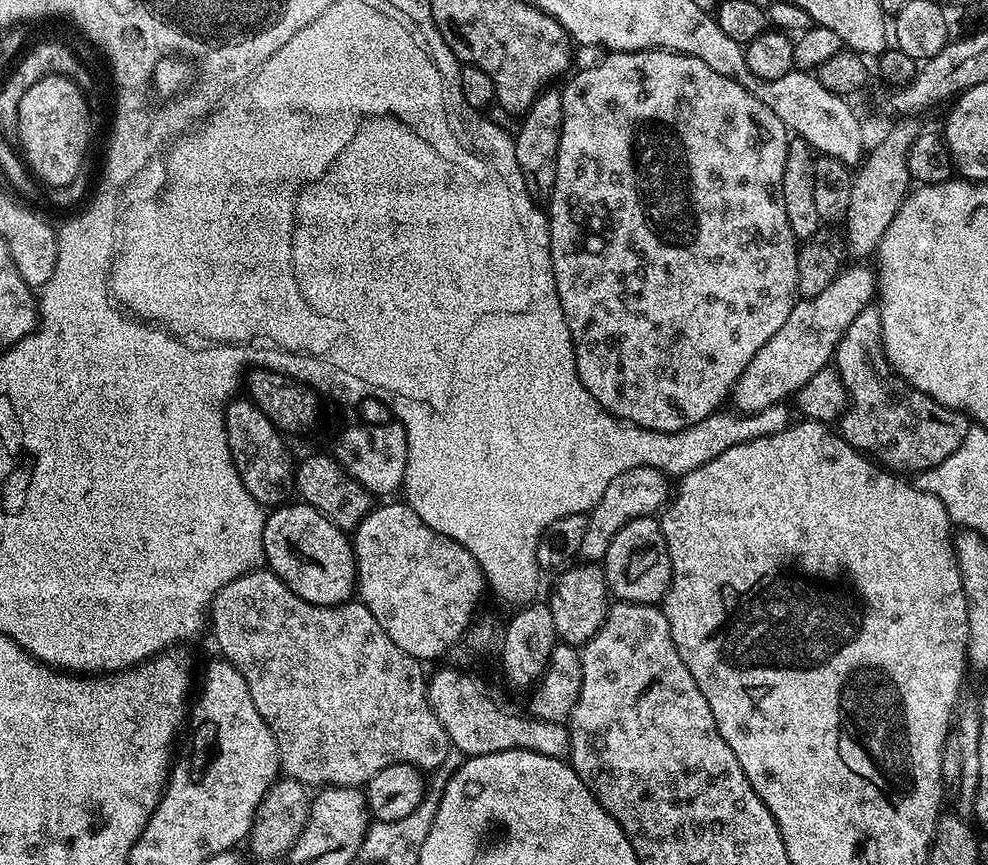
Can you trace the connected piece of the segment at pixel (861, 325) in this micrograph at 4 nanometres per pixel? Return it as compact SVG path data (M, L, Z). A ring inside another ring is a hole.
M879 307L863 308L854 318L854 322L846 326L842 338L836 344L834 367L848 391L848 406L838 421L840 435L856 451L863 452L865 456L879 462L893 473L919 474L928 468L938 466L943 460L950 458L950 454L958 450L962 438L966 438L970 421L963 412L942 406L922 390L910 386L892 369L892 363L884 353Z

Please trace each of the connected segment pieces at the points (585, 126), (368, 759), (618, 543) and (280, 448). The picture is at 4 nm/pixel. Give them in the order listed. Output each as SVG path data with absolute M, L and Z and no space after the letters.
M663 50L608 52L596 66L577 71L574 76L576 77L568 85L563 85L562 88L564 117L562 118L562 130L558 142L556 177L552 187L552 195L547 197L546 200L546 215L548 217L548 229L550 230L552 273L558 290L558 298L562 302L564 321L570 326L570 338L576 348L578 378L582 382L582 386L586 386L586 390L590 390L592 397L617 420L635 424L636 427L642 428L646 432L686 430L686 426L694 426L698 422L702 422L707 416L711 416L723 405L720 404L723 400L727 401L729 399L732 387L738 382L742 370L746 370L746 366L750 366L754 354L758 354L758 350L762 350L762 346L766 346L766 342L770 342L770 338L774 338L774 334L778 334L778 330L782 330L786 318L790 318L790 310L797 302L798 258L796 254L798 241L796 235L790 230L790 218L786 218L786 202L782 198L782 170L786 170L786 154L788 153L790 133L782 122L782 118L778 118L778 114L774 114L774 110L770 110L770 106L763 104L756 97L755 92L747 92L736 80L731 80L714 70L710 70L710 66L706 66L706 62L702 62L702 58L694 58L681 52L665 52Z
M257 570L247 572L234 582L222 586L222 590L217 592L216 597L212 600L210 609L210 632L216 635L216 644L220 647L219 655L223 659L230 661L233 666L240 671L242 678L246 678L246 686L250 686L250 698L254 698L254 706L258 706L258 714L270 726L274 738L278 742L280 751L280 767L283 775L289 780L296 780L299 784L305 786L335 786L338 788L360 788L367 785L378 770L386 770L386 766L391 764L413 764L415 768L427 770L427 768L436 768L450 753L448 735L438 722L434 710L428 701L428 685L426 683L425 665L421 661L415 660L406 650L402 650L378 626L374 614L366 605L359 602L345 602L343 604L315 604L306 602L294 594L284 585L271 570Z
M643 516L634 518L629 524L622 526L622 530L614 534L610 550L606 550L602 567L604 579L608 581L609 593L617 601L659 605L672 581L672 563L659 519Z
M233 399L224 409L226 438L232 451L232 461L246 490L259 504L279 506L294 492L294 459L284 445L285 437L280 429L273 426L270 418L266 418L266 414L262 414L251 399L240 399Z

